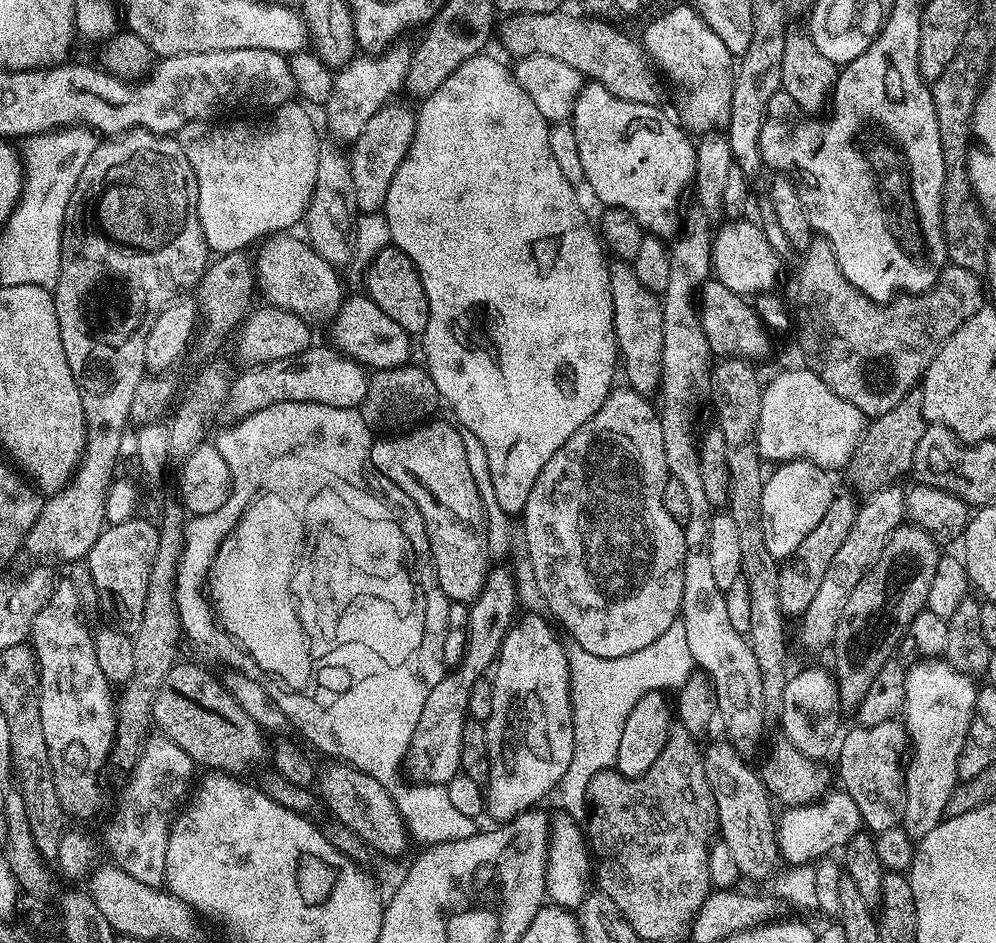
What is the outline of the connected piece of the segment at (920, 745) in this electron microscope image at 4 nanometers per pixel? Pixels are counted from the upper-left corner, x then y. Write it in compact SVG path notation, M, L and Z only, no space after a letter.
M920 658L917 661L913 668L907 669L906 696L902 713L902 723L908 732L910 745L910 755L906 760L904 774L906 810L902 827L913 841L919 842L926 834L930 834L930 830L934 830L934 826L938 826L940 821L945 819L948 803L960 780L958 760L968 745L968 731L976 705L978 684L972 681L975 679L969 673L960 671L943 658Z

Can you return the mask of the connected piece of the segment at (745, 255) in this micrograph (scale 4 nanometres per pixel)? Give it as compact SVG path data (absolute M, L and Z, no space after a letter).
M748 219L728 220L721 228L719 225L715 229L712 237L712 271L722 286L730 286L730 290L740 296L752 298L775 289L772 287L780 276L782 261L766 240L761 225L755 219Z

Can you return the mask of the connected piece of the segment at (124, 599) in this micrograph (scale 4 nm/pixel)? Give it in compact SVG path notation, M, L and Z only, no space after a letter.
M133 518L120 524L109 523L100 537L90 546L86 557L88 576L96 591L100 608L116 620L114 628L123 633L135 633L142 623L143 602L146 598L147 580L150 578L151 564L159 546L157 525L148 520Z

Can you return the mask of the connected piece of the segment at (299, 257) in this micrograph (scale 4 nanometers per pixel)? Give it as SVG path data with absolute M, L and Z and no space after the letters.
M277 234L271 238L265 239L260 250L260 257L255 257L254 263L258 273L258 288L269 305L277 308L285 308L294 314L298 314L298 318L302 318L306 323L313 326L319 324L331 325L338 318L340 306L342 303L342 295L340 296L340 280L342 284L342 276L340 276L333 265L326 263L314 249L312 245L300 240L296 234Z

